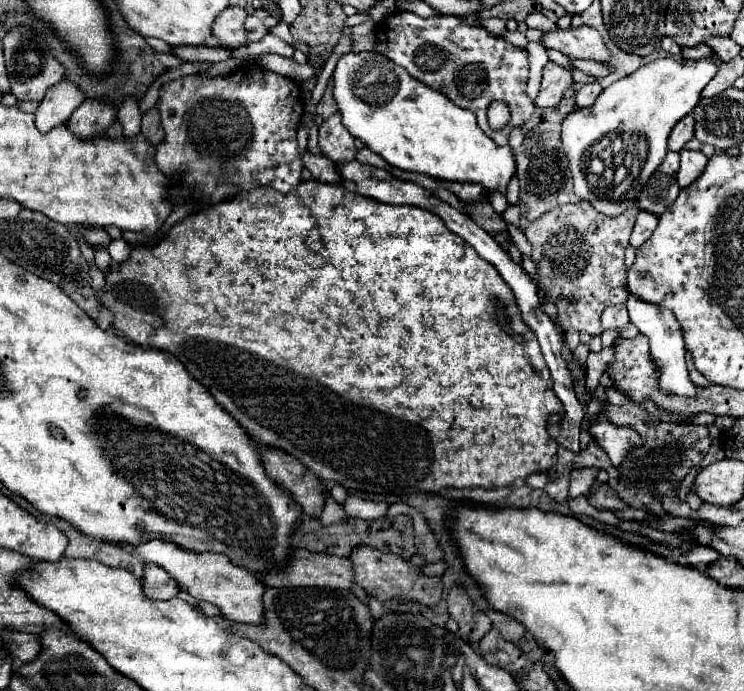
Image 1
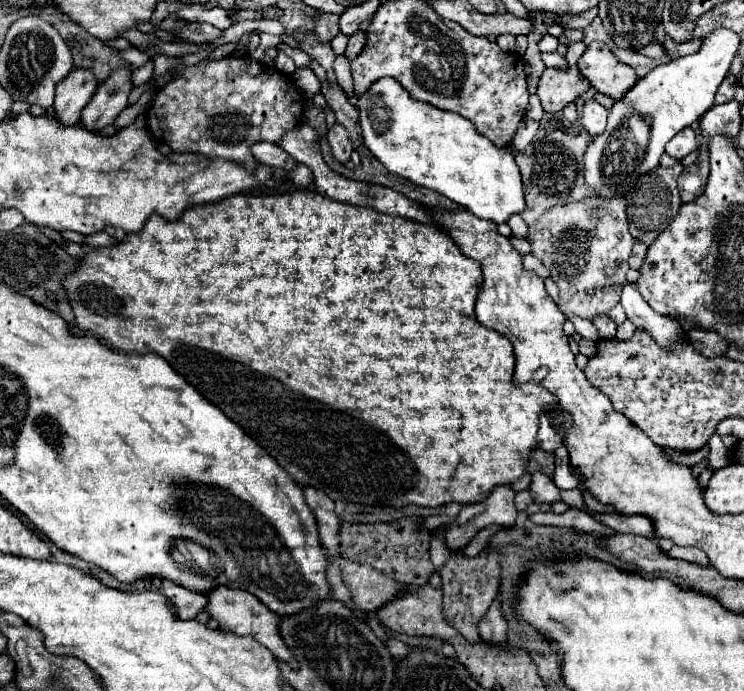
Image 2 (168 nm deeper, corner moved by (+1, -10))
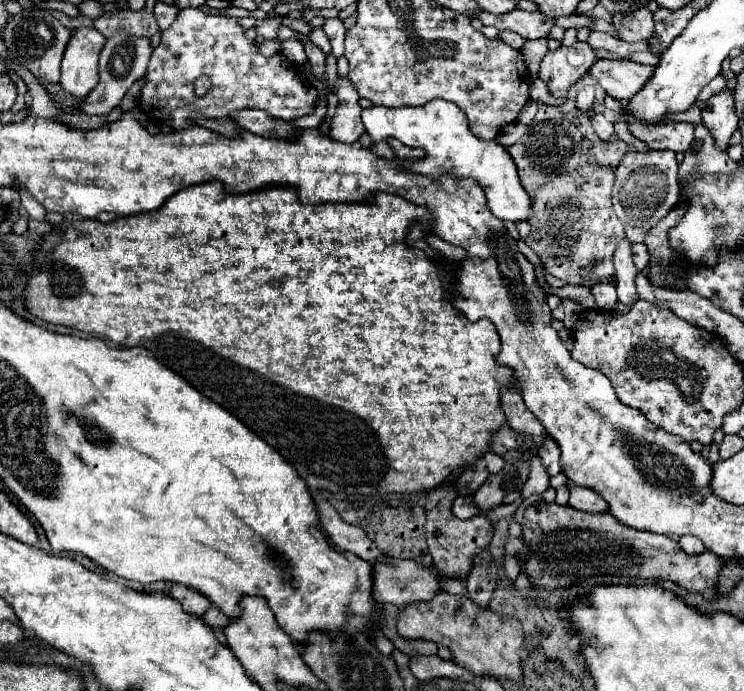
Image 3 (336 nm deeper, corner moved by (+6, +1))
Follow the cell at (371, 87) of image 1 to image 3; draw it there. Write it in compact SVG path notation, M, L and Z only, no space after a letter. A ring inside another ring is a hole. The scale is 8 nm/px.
M432 100L428 104L416 108L384 108L372 106L362 112L362 122L366 132L374 142L382 142L386 138L396 138L404 146L424 148L426 158L420 164L412 164L412 170L424 176L440 178L442 174L450 174L456 178L474 178L488 198L488 210L500 218L510 222L528 220L532 216L532 200L528 192L522 188L516 164L504 146L492 142L484 142L474 138L468 130L466 116L452 102Z

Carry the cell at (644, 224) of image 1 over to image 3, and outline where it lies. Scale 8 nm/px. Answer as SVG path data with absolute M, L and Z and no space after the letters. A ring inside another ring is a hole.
M634 244L632 246L632 254L634 254L634 264L638 270L644 270L648 266L648 260L650 260L650 254L648 254L648 248L644 244Z

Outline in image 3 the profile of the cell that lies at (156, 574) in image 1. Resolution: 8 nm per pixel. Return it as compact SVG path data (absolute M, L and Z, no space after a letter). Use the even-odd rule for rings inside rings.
M172 584L172 598L178 600L184 608L184 612L202 618L206 614L206 610L210 608L210 600L206 596L200 596L198 592L182 586L182 584Z

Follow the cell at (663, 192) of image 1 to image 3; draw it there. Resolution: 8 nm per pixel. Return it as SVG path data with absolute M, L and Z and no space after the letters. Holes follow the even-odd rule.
M648 150L648 152L628 152L614 170L616 184L612 190L612 204L618 220L624 224L626 238L630 242L644 244L644 236L654 228L668 212L676 206L680 198L678 182L678 162L676 154L670 150Z

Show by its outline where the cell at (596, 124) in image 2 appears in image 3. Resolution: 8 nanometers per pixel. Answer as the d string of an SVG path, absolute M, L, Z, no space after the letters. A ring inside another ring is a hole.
M596 112L594 120L592 120L592 126L594 126L594 130L596 130L596 134L598 134L600 140L604 140L604 142L614 140L614 138L612 138L612 134L614 134L614 126L612 126L612 122L608 122L600 112Z

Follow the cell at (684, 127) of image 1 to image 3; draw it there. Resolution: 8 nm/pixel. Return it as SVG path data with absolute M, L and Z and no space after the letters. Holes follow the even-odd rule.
M632 122L628 126L630 134L652 150L672 150L672 152L686 152L694 140L694 126L686 122L670 122L670 124L656 124L646 126L640 122Z

